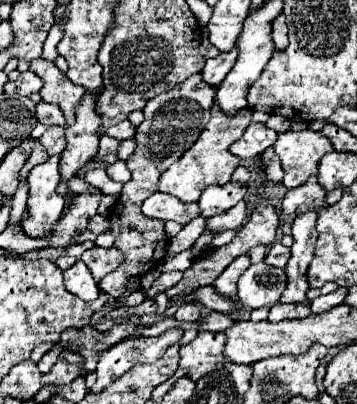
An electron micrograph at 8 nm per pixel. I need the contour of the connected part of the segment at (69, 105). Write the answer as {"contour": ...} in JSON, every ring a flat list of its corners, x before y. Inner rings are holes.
{"contour":[[35,59,31,61,29,70,42,77,43,87,39,92,42,100,58,105,66,117,66,123,72,125,76,119,76,107,86,95,86,89,82,85,72,83,66,73,56,67,54,61]]}

